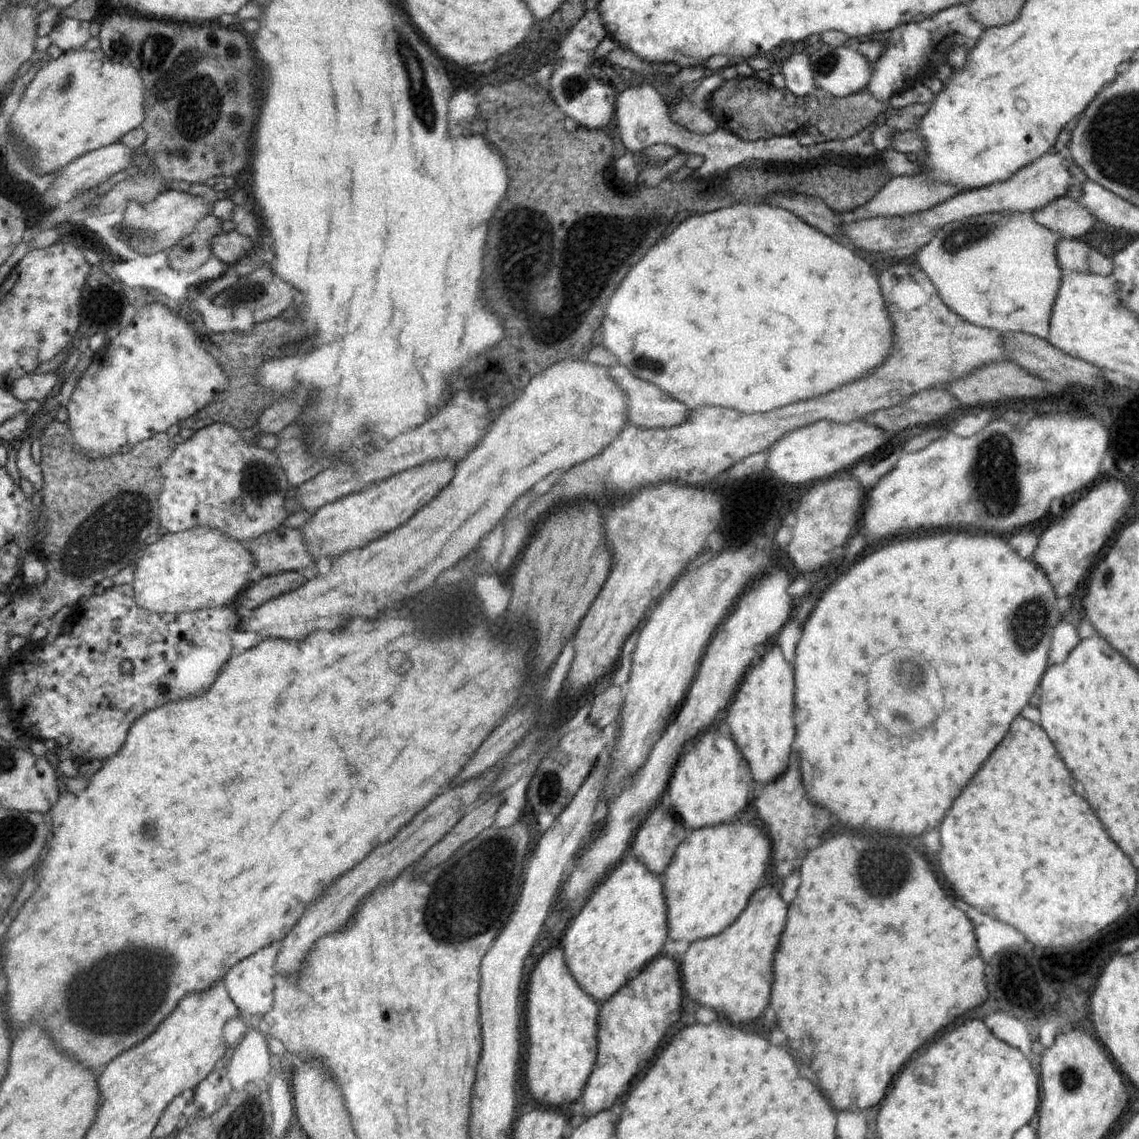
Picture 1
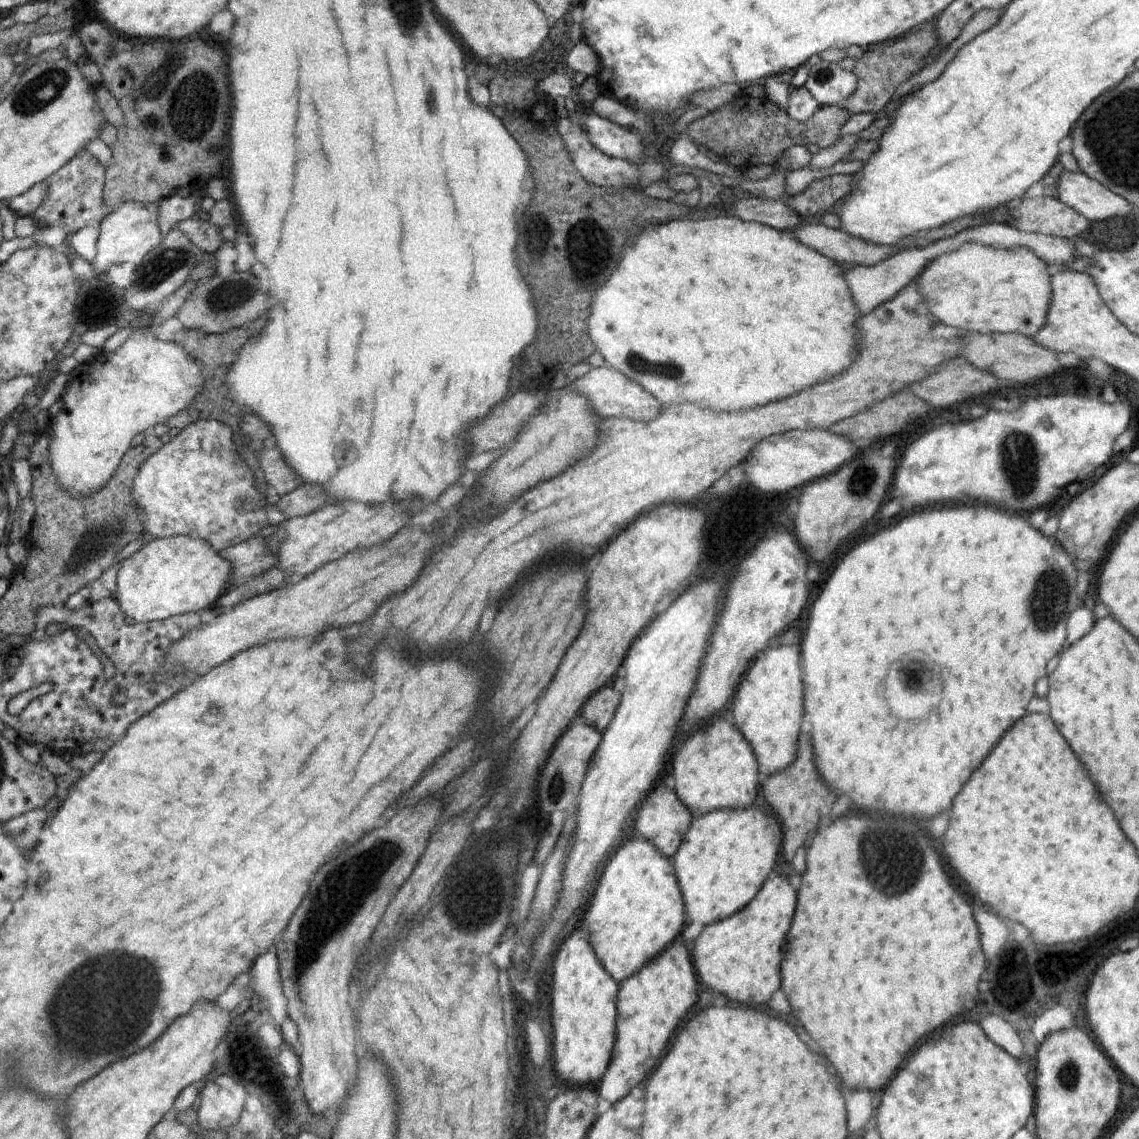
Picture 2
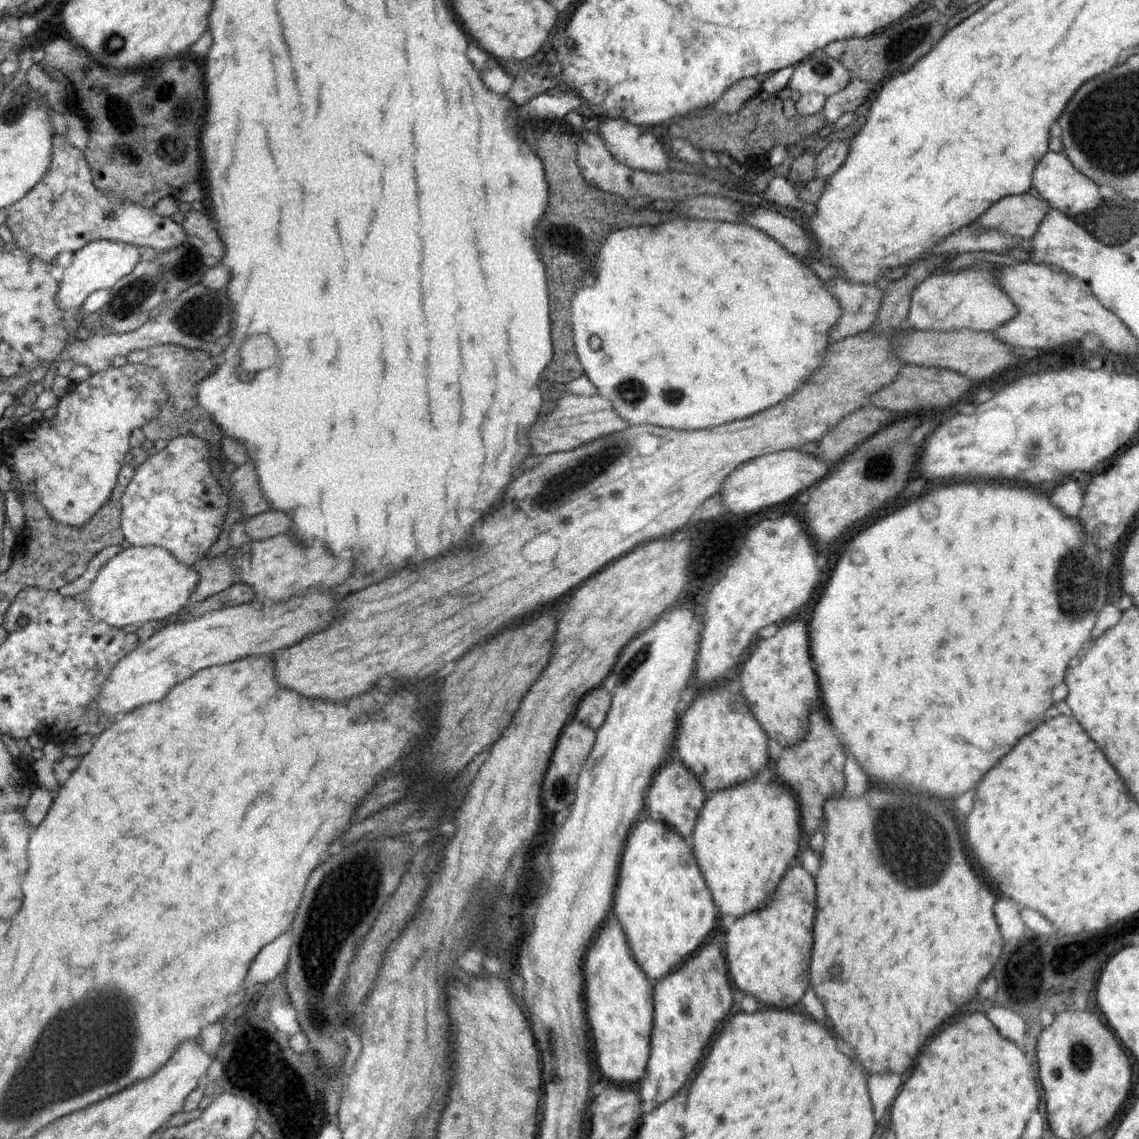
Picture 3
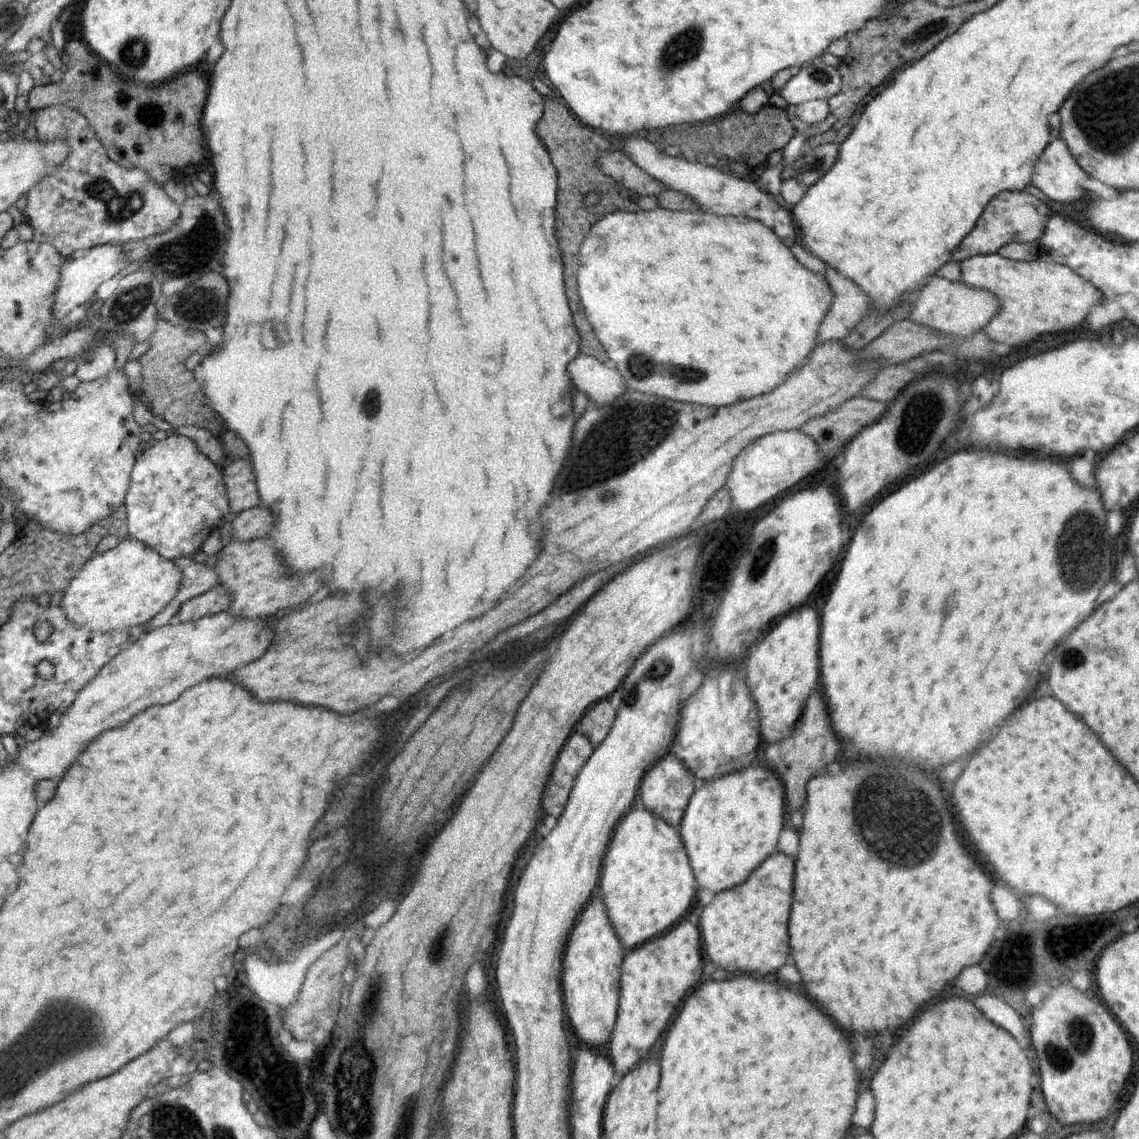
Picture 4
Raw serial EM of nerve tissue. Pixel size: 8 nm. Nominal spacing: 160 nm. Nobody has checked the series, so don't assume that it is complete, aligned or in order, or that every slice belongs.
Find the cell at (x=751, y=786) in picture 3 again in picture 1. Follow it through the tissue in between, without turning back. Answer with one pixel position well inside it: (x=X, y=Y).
(x=712, y=875)

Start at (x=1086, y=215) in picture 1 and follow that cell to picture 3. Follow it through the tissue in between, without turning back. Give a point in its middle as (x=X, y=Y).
(x=1020, y=216)

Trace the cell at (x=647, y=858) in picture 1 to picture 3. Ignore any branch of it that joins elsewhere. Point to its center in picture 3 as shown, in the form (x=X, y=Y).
(x=676, y=795)

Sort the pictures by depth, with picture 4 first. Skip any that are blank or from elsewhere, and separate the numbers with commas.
4, 3, 2, 1

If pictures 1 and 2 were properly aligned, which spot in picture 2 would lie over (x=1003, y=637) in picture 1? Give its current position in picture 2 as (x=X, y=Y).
(x=1008, y=632)

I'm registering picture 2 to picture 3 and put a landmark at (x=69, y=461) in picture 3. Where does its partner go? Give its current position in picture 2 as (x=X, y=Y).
(x=75, y=453)

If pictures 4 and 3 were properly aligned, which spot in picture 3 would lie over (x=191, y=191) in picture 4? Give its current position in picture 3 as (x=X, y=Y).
(x=172, y=200)

